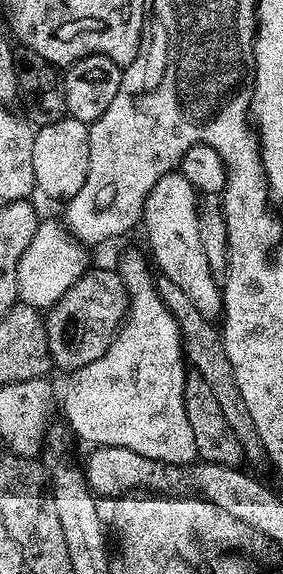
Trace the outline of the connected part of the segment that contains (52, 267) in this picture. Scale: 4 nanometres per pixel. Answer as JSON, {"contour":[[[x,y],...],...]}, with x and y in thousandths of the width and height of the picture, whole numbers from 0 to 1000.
{"contour":[[[208,382],[155,383],[131,389],[120,415],[106,429],[78,443],[57,465],[57,512],[67,528],[102,530],[145,540],[166,540],[314,472],[314,434],[286,425],[265,411],[251,409]]]}

